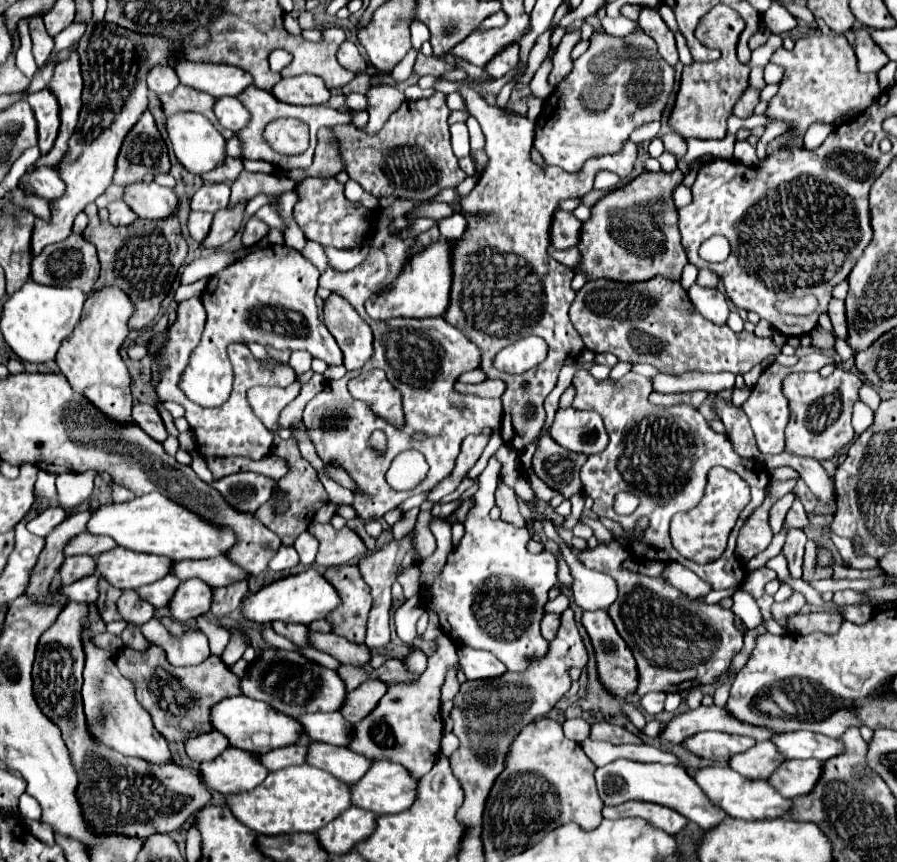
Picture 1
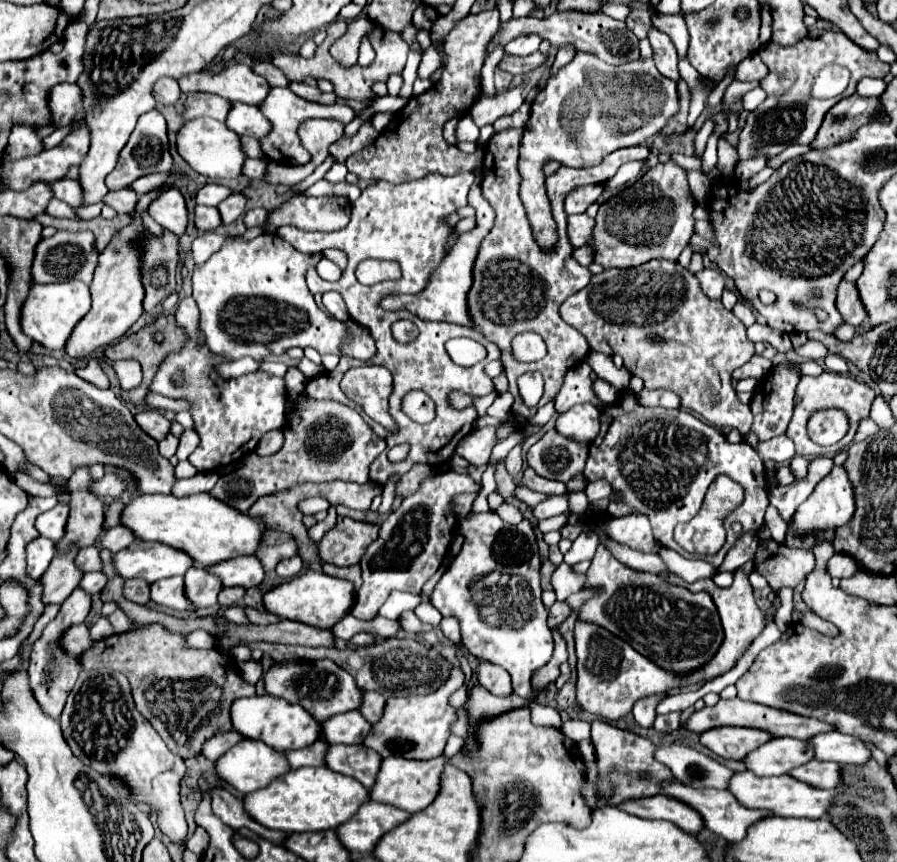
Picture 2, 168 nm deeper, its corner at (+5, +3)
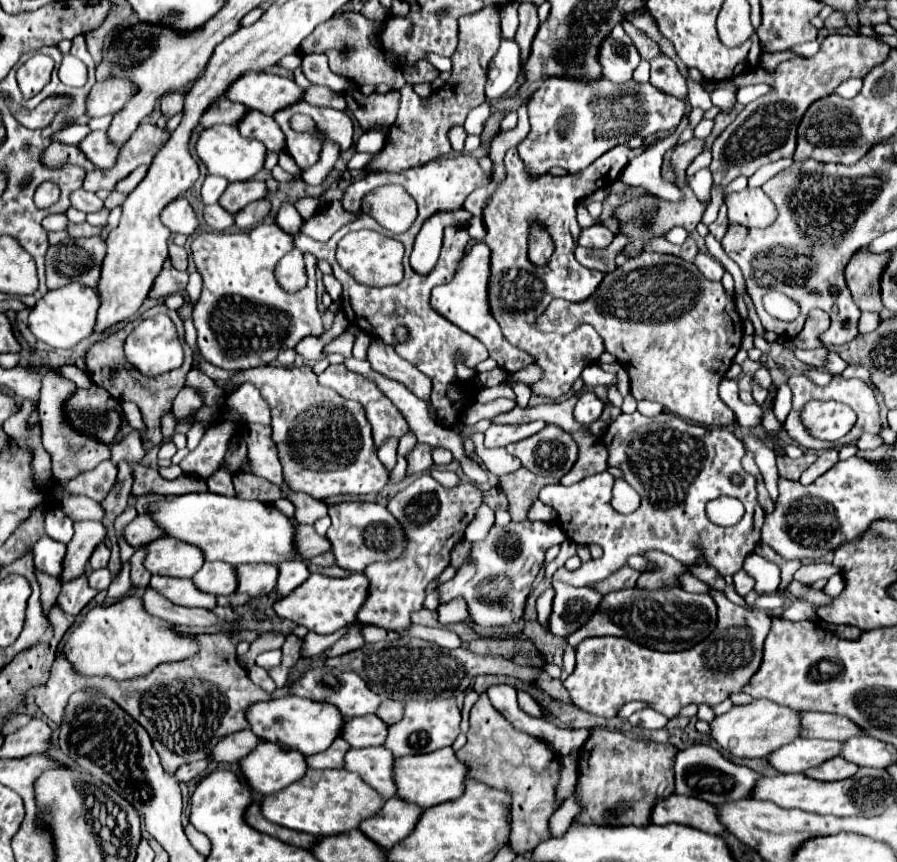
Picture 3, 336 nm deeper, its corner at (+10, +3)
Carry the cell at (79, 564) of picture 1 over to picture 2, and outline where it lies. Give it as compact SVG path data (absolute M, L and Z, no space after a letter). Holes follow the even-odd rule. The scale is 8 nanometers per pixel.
M85 547L79 551L77 555L77 565L83 571L101 571L101 557L99 557L99 549L97 547Z

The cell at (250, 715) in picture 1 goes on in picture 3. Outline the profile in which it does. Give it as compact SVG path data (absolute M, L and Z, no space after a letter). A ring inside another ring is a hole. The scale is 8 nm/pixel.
M280 697L280 699L270 699L262 703L254 703L246 711L250 729L260 741L270 741L270 743L280 743L286 749L296 749L302 755L312 755L328 749L328 745L340 737L340 729L344 725L344 717L340 717L340 711L334 705L328 703L318 703L318 701L308 701L302 697Z

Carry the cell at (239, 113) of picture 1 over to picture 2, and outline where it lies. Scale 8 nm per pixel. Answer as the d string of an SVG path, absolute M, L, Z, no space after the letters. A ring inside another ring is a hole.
M233 103L229 117L227 117L227 127L235 131L237 135L247 135L247 137L267 137L271 131L271 123L263 117L263 113L245 103Z

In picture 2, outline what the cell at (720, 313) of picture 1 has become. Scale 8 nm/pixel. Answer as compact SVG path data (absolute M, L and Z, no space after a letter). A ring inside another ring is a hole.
M705 267L703 271L697 273L697 279L701 281L701 289L705 291L707 297L721 299L721 293L725 289L725 281L723 281L723 273L719 269Z

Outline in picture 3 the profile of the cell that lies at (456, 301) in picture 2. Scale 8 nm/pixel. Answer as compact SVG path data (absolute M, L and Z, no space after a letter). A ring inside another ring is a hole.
M474 241L472 247L464 253L464 257L462 257L462 261L460 261L452 281L434 287L430 305L432 305L432 309L436 313L440 313L448 321L452 321L456 327L460 327L462 331L466 331L466 333L474 335L476 339L480 339L486 345L490 357L498 363L500 369L514 373L518 369L528 367L532 363L532 357L526 355L524 351L520 351L518 347L510 345L504 339L504 335L502 335L496 319L492 317L492 313L488 313L488 297L486 297L486 287L488 287L488 255L490 255L488 245L484 241Z

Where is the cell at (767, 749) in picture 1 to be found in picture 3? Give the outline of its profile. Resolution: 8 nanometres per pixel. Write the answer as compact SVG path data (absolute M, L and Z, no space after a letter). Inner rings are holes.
M794 739L788 745L772 751L766 761L780 773L802 773L804 769L816 767L822 761L836 757L840 749L838 741L822 741L822 739Z

